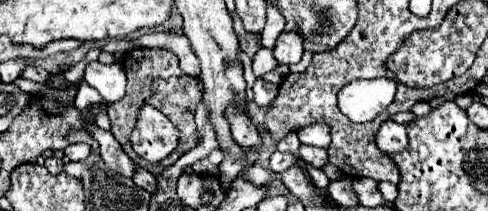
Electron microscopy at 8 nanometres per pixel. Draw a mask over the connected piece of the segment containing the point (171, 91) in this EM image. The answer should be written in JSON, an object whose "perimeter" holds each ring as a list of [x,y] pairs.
{"perimeter":[[[143,47],[143,49],[133,49],[133,51],[127,51],[123,55],[123,69],[127,73],[127,93],[121,101],[117,103],[111,103],[109,109],[107,109],[107,115],[111,119],[111,131],[115,135],[115,139],[123,145],[123,151],[135,161],[139,163],[141,159],[137,157],[137,153],[131,149],[130,135],[135,127],[137,121],[137,115],[139,115],[139,109],[149,103],[149,105],[155,105],[161,113],[165,113],[181,131],[181,143],[179,147],[159,165],[149,165],[149,163],[141,163],[141,167],[147,167],[149,171],[153,171],[155,175],[159,175],[165,167],[169,167],[171,163],[177,161],[177,157],[181,153],[185,153],[187,149],[195,147],[197,141],[199,141],[199,133],[195,129],[195,121],[193,121],[193,113],[197,109],[197,103],[201,101],[201,91],[199,91],[199,83],[197,79],[193,77],[187,77],[181,69],[179,69],[179,59],[167,51],[167,49],[149,49],[149,47]]]}

